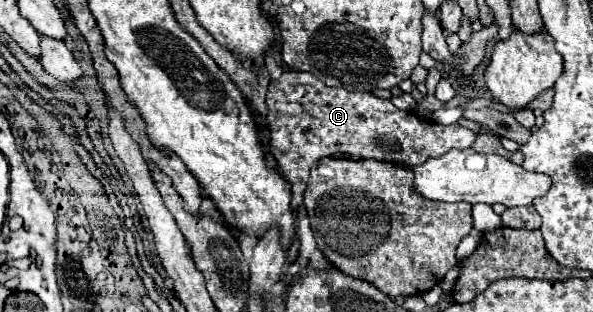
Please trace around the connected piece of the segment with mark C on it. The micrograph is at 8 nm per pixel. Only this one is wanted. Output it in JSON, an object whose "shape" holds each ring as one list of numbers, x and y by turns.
{"shape":[[283,72,279,80,271,80,267,92,267,126,271,132,273,156,281,174,293,186,291,206,303,202,309,170,325,156,375,158,413,168,431,156,441,156,451,148,469,148,477,134,459,124,437,124,419,118,413,110,399,110,391,100,377,98,369,92,349,92,325,86,315,74]]}

